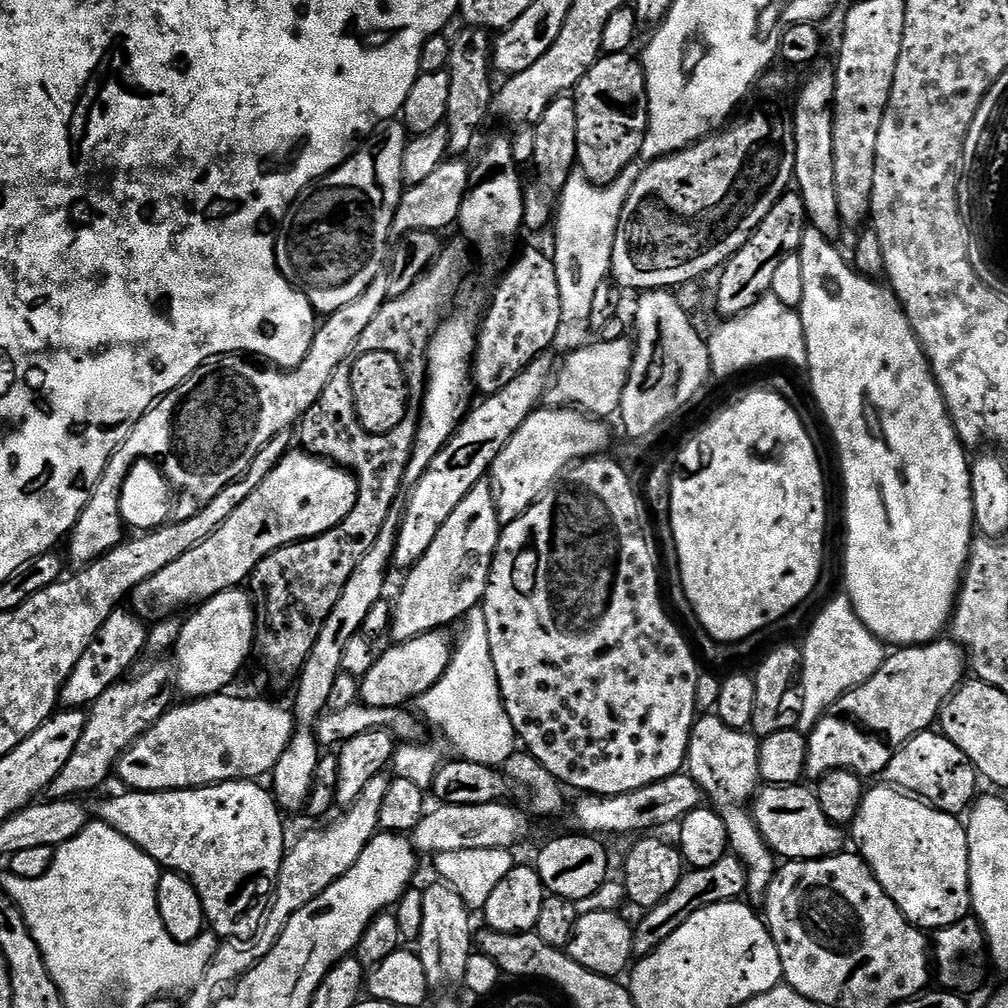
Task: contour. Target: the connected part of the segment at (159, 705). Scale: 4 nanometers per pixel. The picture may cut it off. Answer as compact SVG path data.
M152 662L145 672L137 671L131 678L110 686L110 690L106 690L106 694L102 694L98 702L91 704L86 712L88 721L82 730L82 738L78 738L78 746L74 746L70 762L66 762L62 770L58 770L58 778L54 778L54 782L46 790L51 799L76 798L81 795L79 792L92 792L95 788L102 787L107 782L108 775L111 772L113 775L126 749L138 742L138 738L149 732L173 707L174 668L171 663L164 663L168 662Z

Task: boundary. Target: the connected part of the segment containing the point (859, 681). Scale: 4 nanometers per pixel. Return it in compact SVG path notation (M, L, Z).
M840 594L816 616L808 637L802 643L802 671L798 684L804 687L804 697L800 700L799 731L807 734L828 711L829 706L838 698L855 693L884 664L885 645L858 618L852 609L852 601L847 595Z

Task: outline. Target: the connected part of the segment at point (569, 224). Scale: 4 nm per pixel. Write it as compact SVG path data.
M639 163L626 166L614 182L603 186L590 183L577 170L558 193L560 208L558 204L554 212L556 249L551 249L550 255L558 274L562 321L565 325L584 324L591 318L594 294L609 279L612 269L614 238L620 225L622 206L626 206L626 198L630 198L630 190L634 190L640 170Z

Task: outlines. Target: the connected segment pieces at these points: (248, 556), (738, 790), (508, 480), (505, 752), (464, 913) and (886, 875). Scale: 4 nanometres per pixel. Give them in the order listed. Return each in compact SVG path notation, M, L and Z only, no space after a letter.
M290 450L280 459L278 466L266 474L262 486L210 534L194 550L186 550L182 558L158 570L154 578L146 578L132 591L131 611L145 622L168 620L183 613L183 608L199 606L212 596L240 588L251 577L252 571L274 550L286 544L296 544L320 536L338 526L358 498L356 477L343 468L309 456L303 450Z
M704 714L692 726L686 772L694 778L707 803L726 826L731 855L739 856L748 872L747 895L763 898L767 896L770 882L778 871L778 857L762 838L750 807L762 784L759 753L760 740L751 731L731 728L719 716Z
M551 406L541 407L532 412L522 426L506 442L502 454L492 464L490 483L496 493L496 509L501 525L509 524L518 519L531 504L535 504L545 492L549 491L575 465L581 460L599 457L608 448L612 436L603 419L590 416L587 412L581 412L574 408L554 408Z
M483 605L472 607L462 624L464 633L460 641L455 641L452 665L416 704L423 714L421 717L450 740L459 757L476 764L494 766L504 763L518 750L518 737L500 697L494 658L490 658L490 638L486 634Z
M435 883L423 889L422 930L414 942L414 951L426 969L428 987L432 990L448 988L451 984L463 985L466 962L470 962L474 951L473 913L451 886Z
M891 786L869 787L860 803L856 819L850 825L855 847L870 866L874 878L890 894L902 914L921 930L945 928L965 919L972 907L970 866L968 865L968 829L959 815L943 812L923 800Z

